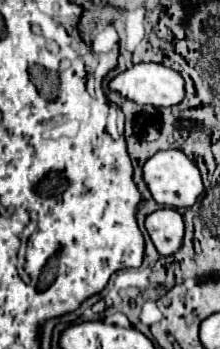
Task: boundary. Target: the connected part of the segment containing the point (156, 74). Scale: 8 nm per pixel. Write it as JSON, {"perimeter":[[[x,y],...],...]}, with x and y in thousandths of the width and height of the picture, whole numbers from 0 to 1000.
{"perimeter":[[[614,183],[532,223],[505,252],[550,275],[677,304],[795,304],[841,281],[841,229],[741,183]]]}

